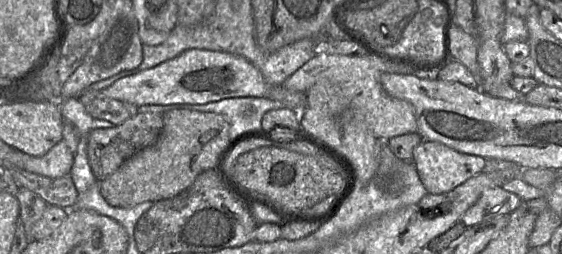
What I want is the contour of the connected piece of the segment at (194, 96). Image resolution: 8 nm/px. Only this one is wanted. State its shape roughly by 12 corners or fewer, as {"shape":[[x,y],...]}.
{"shape":[[190,49],[101,90],[136,106],[265,97],[247,59]]}

